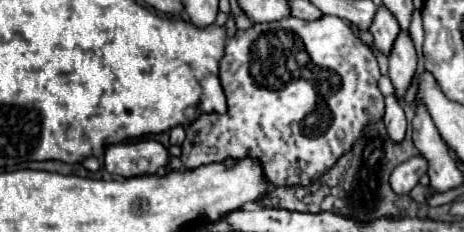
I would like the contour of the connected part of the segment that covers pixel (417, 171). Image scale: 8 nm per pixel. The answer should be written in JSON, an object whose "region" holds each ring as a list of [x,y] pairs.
{"region":[[[415,156],[403,164],[399,164],[391,174],[391,188],[397,194],[409,194],[417,184],[419,178],[427,172],[429,164],[423,156]]]}

